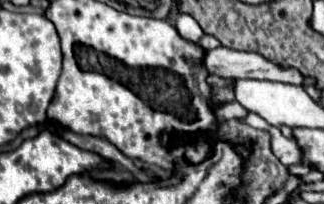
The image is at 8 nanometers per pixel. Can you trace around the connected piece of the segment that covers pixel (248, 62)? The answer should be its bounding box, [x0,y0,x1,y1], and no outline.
[203,47,305,85]

